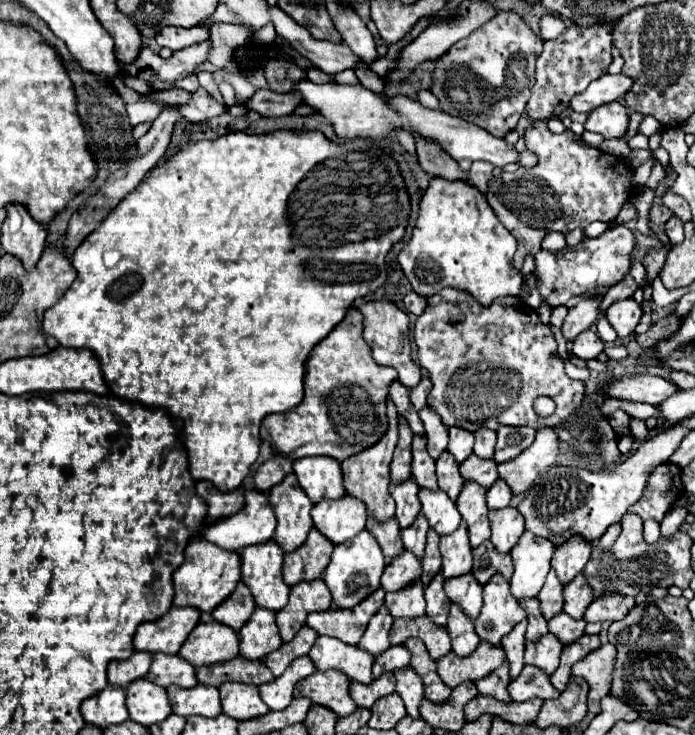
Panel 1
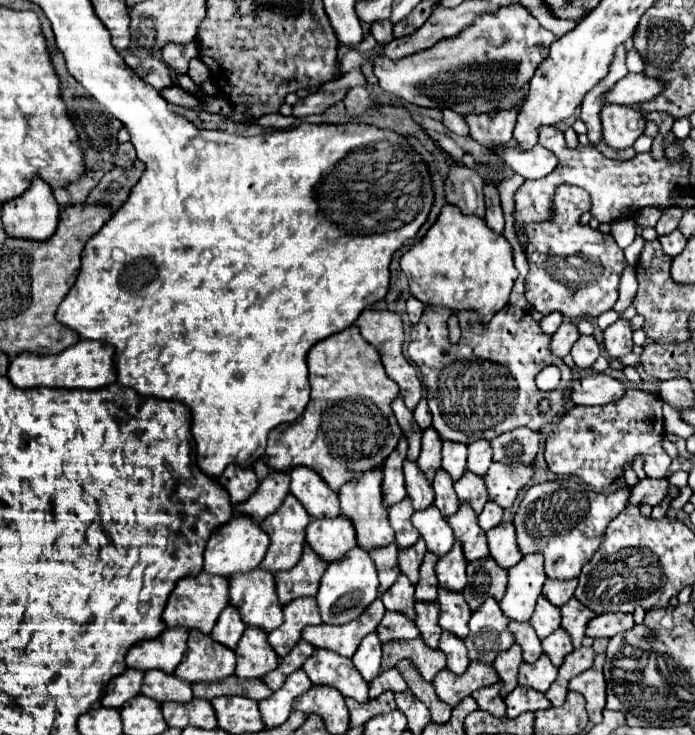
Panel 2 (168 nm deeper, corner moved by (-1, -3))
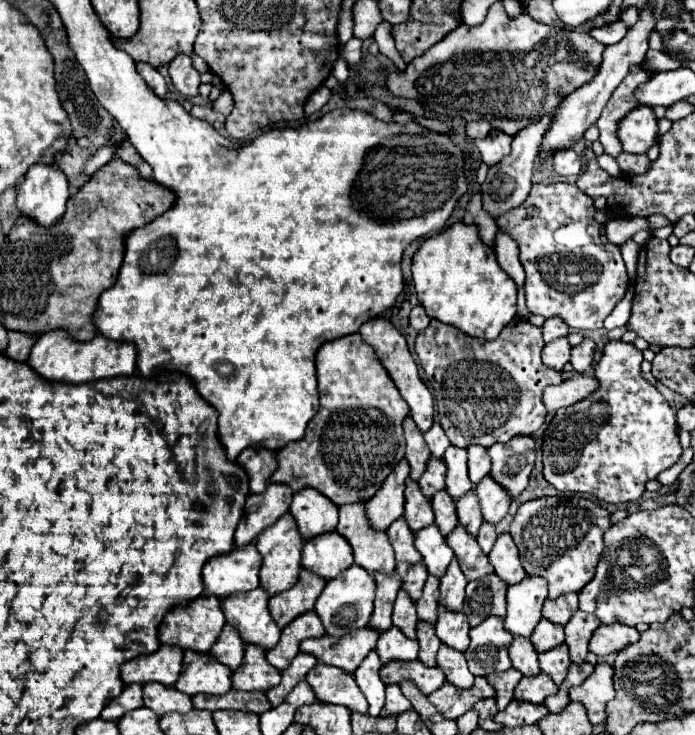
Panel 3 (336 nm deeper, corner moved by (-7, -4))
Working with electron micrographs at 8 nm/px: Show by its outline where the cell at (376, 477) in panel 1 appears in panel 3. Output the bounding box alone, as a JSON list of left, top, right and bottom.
[336,501,396,573]

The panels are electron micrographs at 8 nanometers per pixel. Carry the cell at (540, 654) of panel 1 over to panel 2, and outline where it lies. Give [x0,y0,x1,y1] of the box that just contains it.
[518,656,558,692]

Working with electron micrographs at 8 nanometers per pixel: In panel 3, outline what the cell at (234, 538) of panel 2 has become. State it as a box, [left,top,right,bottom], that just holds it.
[202,543,262,599]

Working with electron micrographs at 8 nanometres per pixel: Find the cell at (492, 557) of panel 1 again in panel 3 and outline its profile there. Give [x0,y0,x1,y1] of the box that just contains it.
[464,573,506,625]

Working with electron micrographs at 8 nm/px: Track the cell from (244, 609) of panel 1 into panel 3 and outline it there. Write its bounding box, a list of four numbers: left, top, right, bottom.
[210,623,244,671]

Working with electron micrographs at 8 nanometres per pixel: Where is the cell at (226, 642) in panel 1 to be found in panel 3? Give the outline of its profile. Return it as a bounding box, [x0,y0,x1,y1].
[174,649,232,697]

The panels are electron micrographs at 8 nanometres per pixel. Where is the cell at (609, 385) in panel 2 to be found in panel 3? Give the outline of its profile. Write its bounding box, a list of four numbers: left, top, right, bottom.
[544,373,596,413]

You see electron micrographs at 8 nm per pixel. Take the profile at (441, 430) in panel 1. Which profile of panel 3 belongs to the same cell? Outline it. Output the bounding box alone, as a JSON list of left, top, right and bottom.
[418,457,446,497]

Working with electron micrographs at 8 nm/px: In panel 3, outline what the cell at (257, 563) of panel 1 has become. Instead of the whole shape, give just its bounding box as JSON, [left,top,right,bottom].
[222,587,280,649]

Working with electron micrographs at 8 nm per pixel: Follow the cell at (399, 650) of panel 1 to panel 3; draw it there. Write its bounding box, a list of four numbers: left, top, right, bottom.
[380,685,410,717]

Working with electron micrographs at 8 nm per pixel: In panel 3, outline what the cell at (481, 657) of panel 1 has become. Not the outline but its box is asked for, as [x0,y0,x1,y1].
[428,677,494,719]

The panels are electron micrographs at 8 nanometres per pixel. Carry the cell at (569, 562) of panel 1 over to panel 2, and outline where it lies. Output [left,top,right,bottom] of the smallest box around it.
[542,578,578,606]

